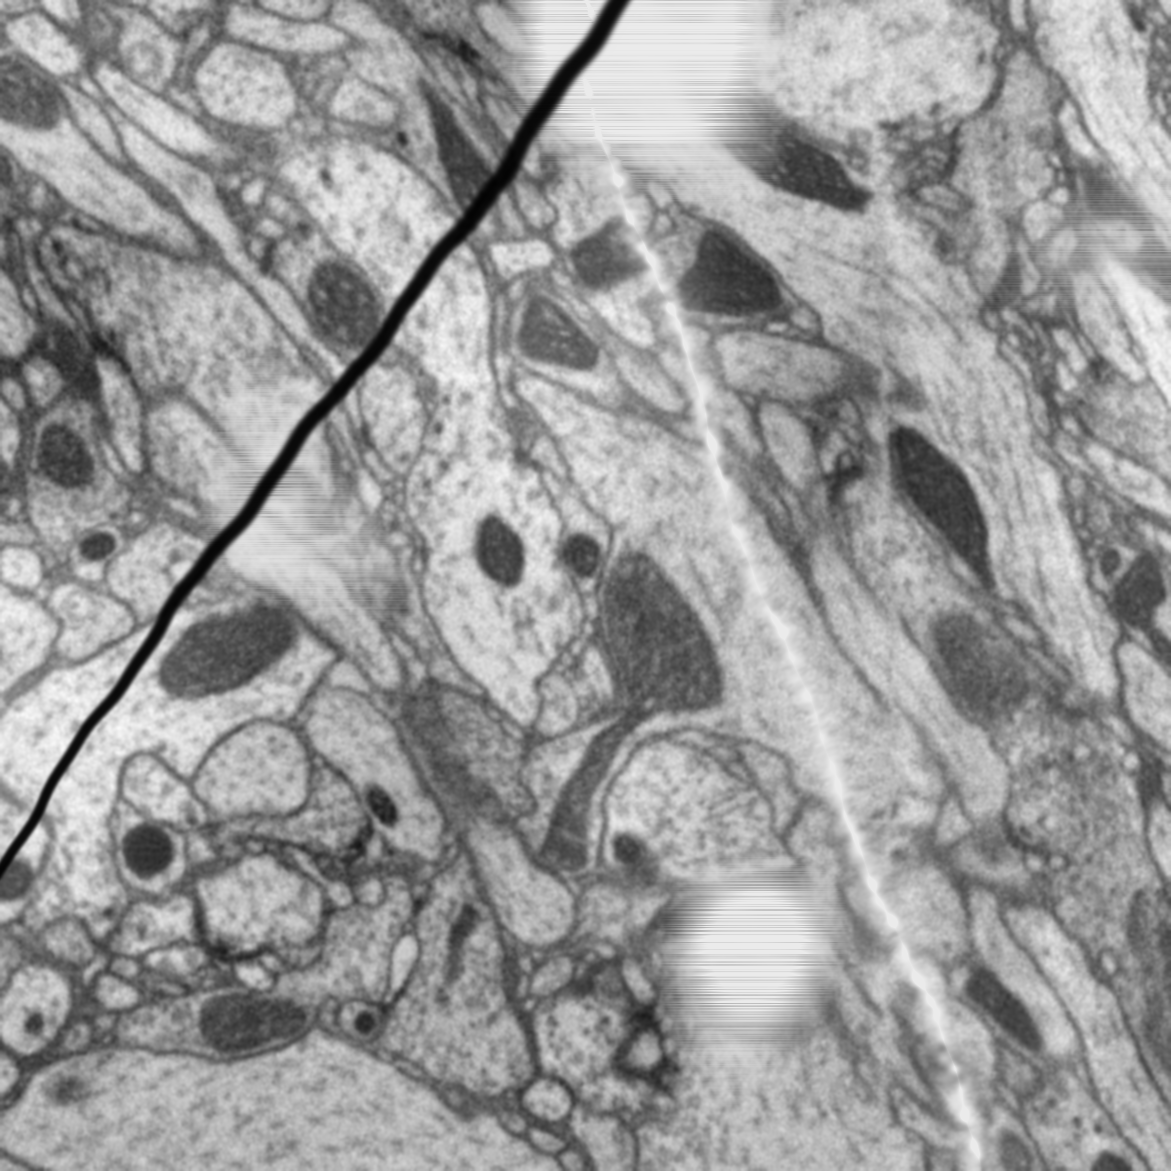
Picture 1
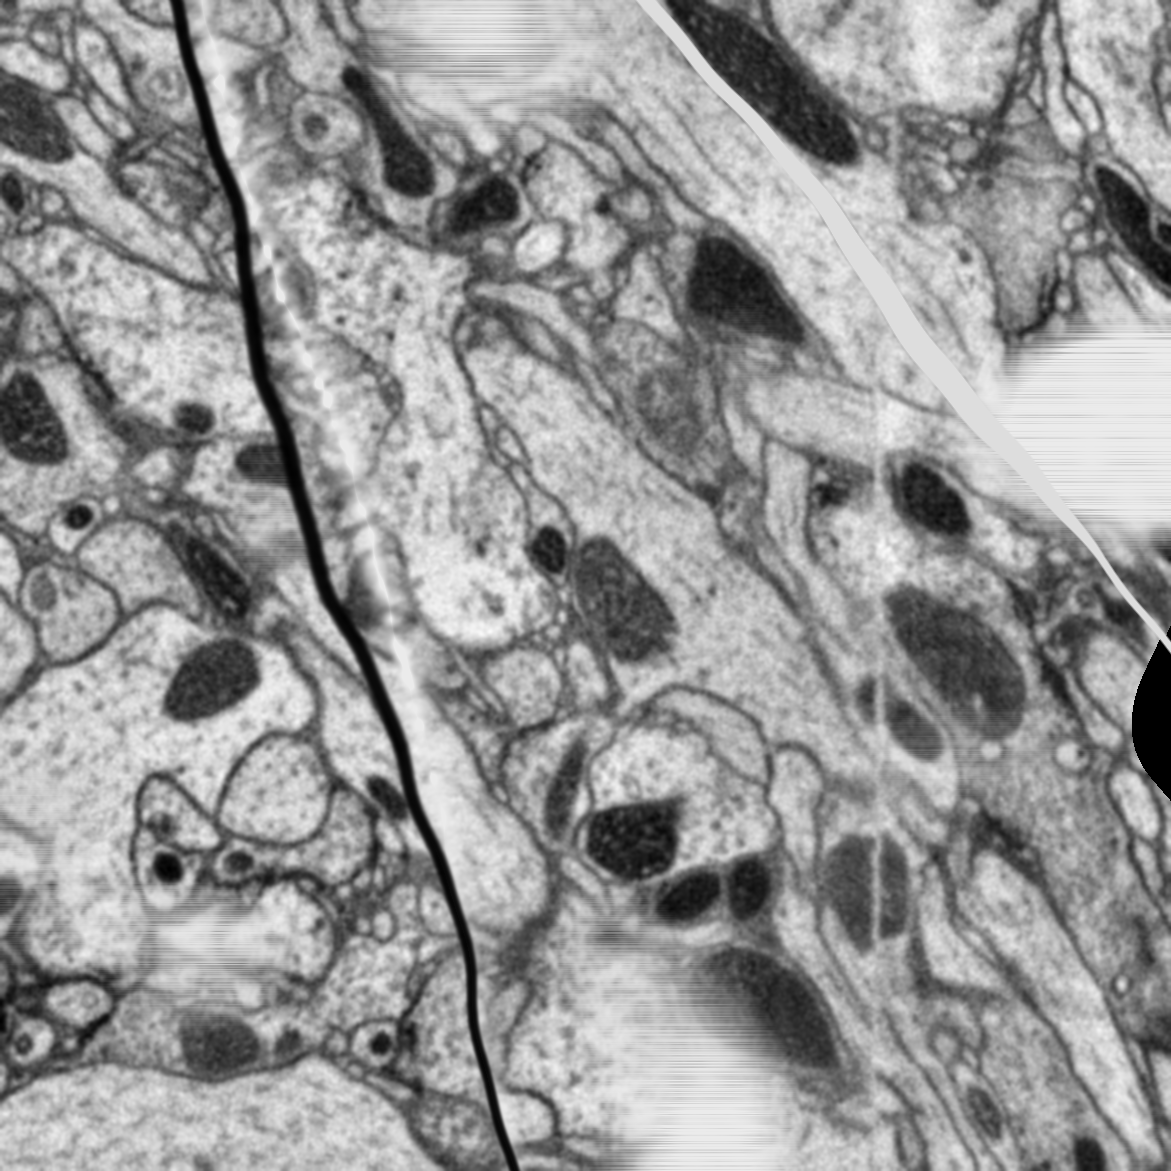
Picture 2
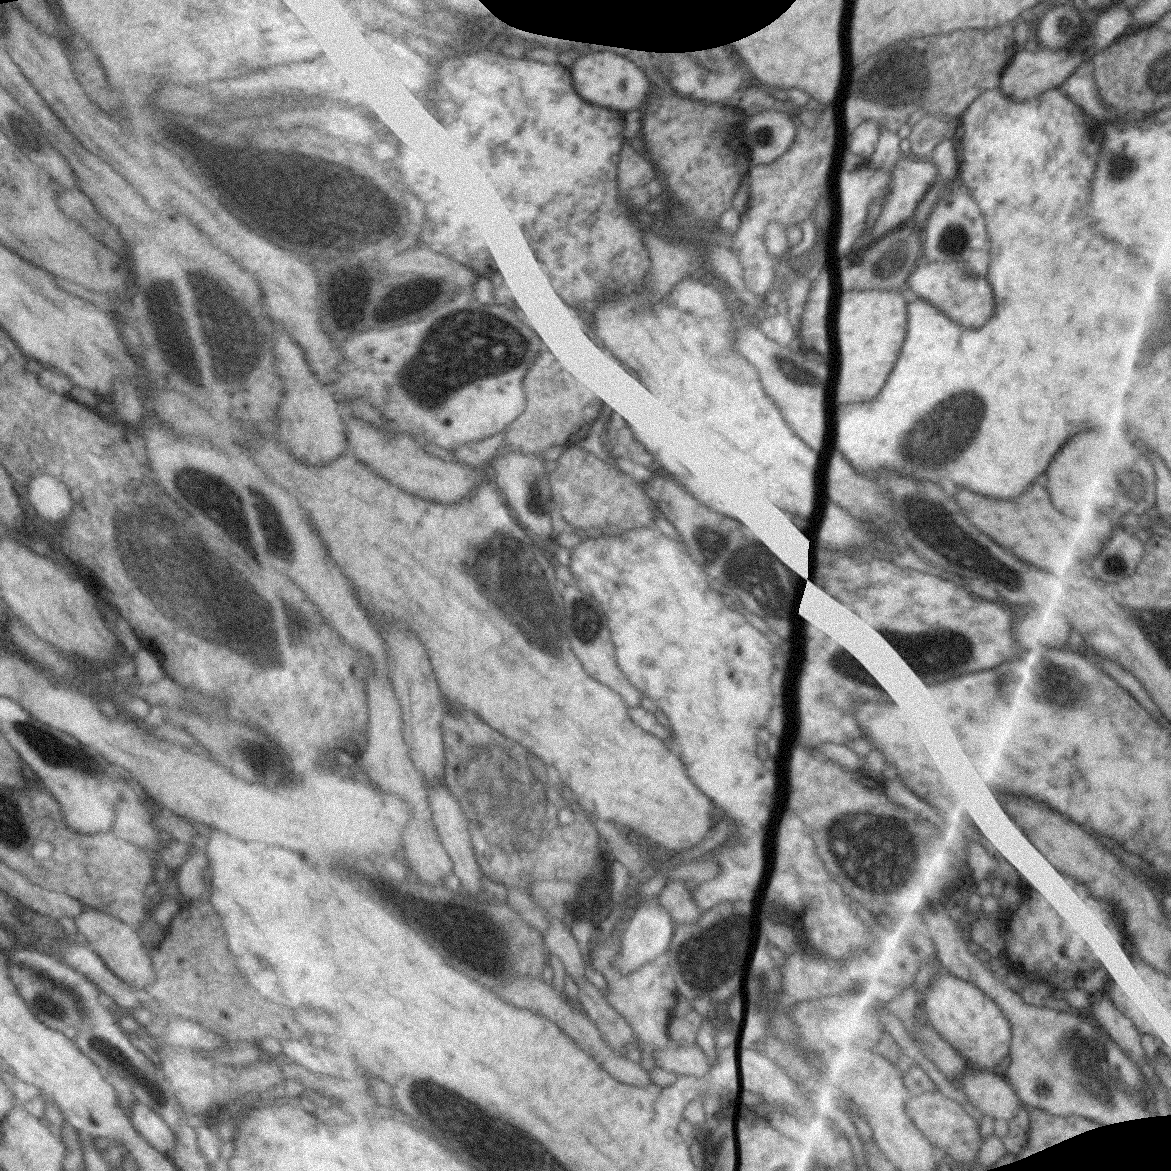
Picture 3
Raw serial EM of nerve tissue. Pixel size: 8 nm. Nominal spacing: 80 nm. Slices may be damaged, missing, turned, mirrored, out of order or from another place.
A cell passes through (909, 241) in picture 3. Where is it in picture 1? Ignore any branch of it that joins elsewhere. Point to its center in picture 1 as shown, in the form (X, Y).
(334, 824)

